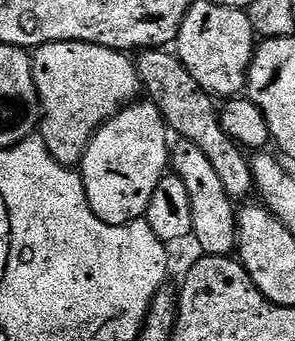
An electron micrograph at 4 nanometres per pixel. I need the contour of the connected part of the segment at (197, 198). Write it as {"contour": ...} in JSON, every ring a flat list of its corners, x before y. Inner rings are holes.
{"contour":[[177,140,170,149,170,169,175,177,186,183,190,194,190,215,192,216,192,237,200,244,199,252,210,257,231,257,237,252,236,218,238,209,233,198,226,195,226,187,218,179,210,159,194,143]]}

